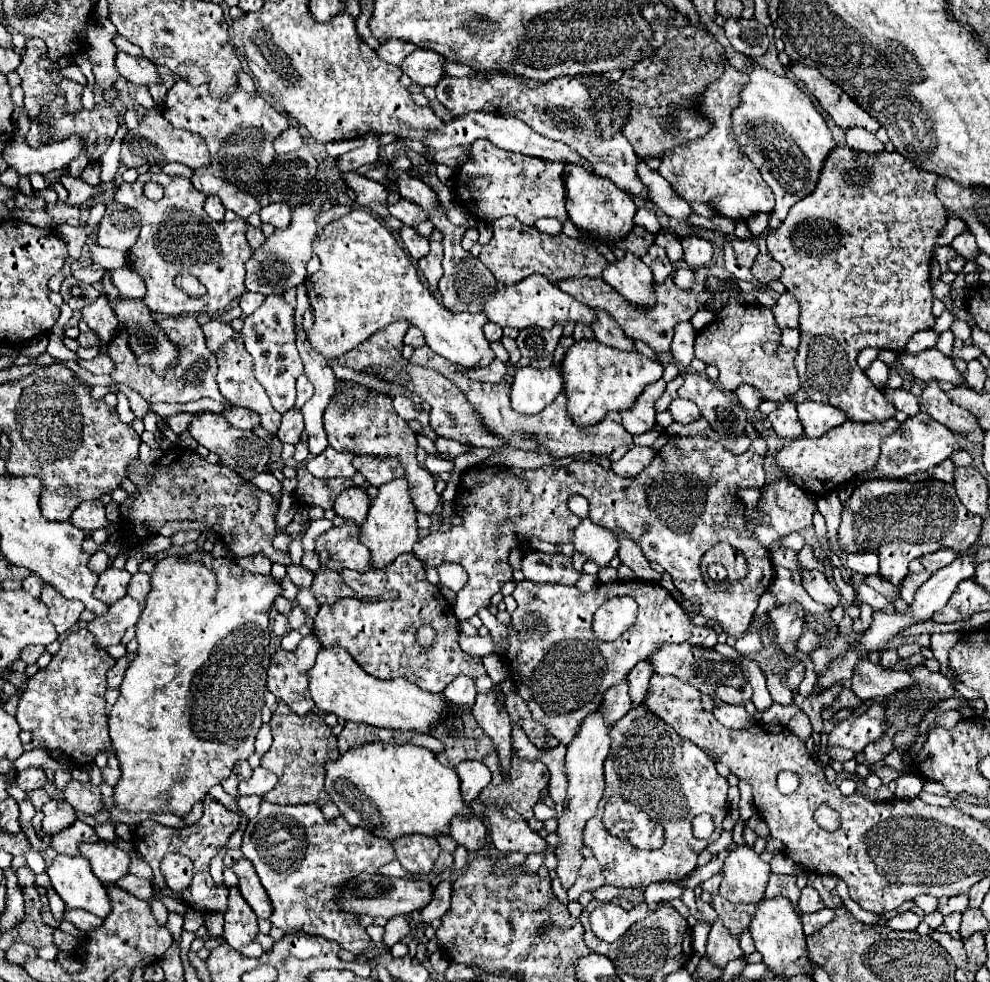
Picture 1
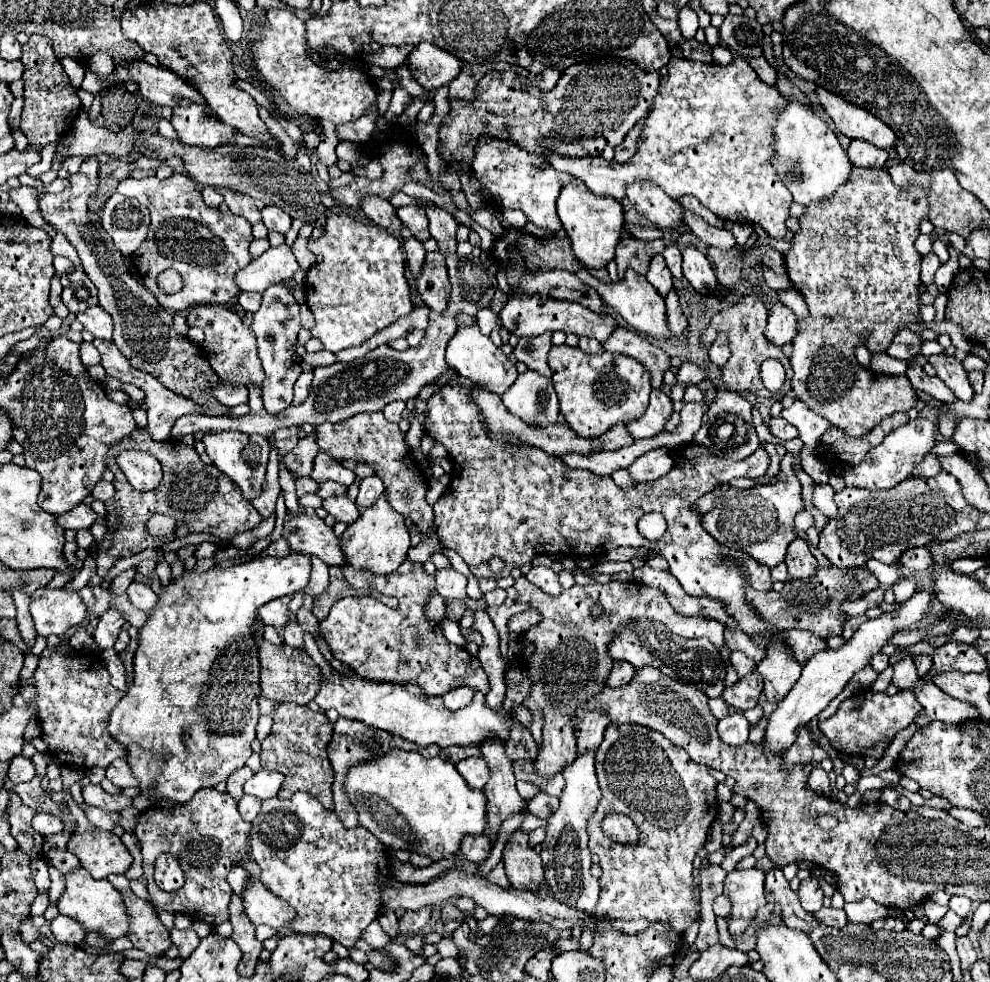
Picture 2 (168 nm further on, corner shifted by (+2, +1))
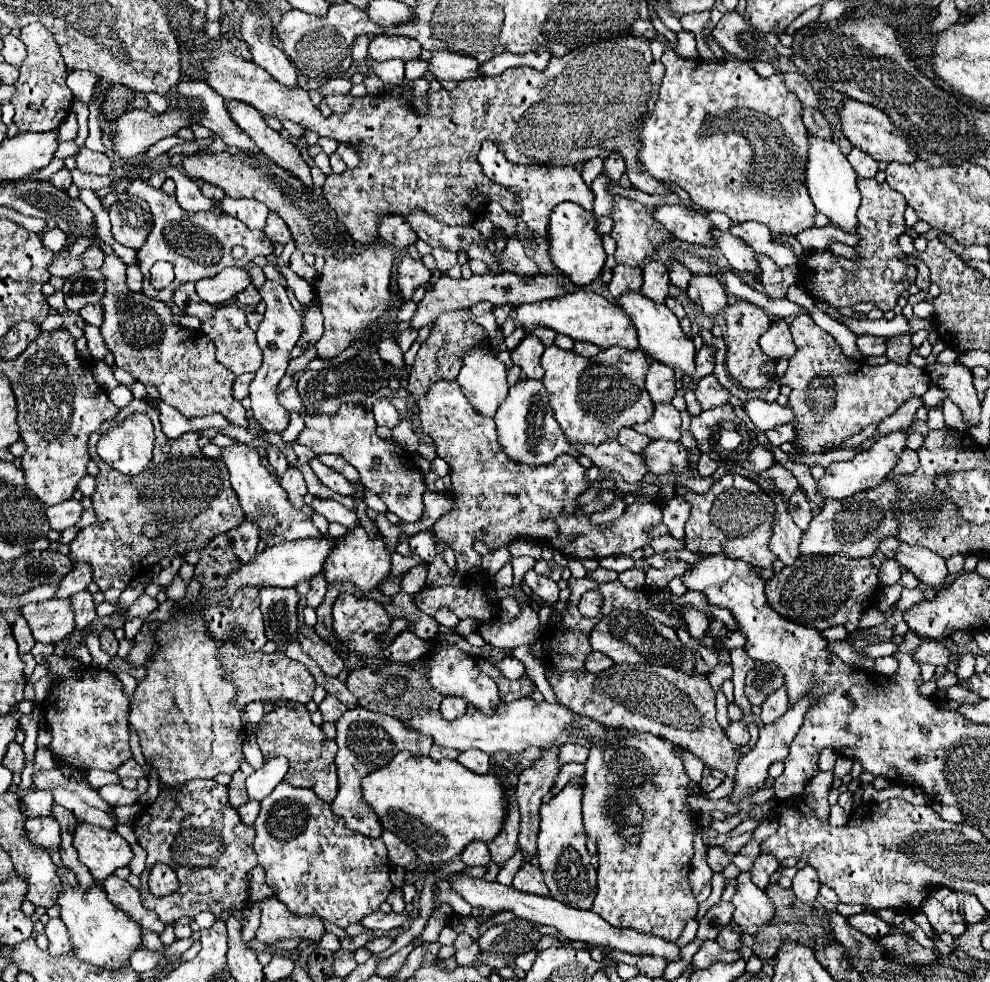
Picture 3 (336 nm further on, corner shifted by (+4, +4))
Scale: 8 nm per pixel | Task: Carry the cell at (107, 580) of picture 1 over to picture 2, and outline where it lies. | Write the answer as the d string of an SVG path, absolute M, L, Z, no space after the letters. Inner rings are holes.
M84 587L78 593L92 617L102 617L110 605L110 599L112 599L112 591L102 589L102 587Z

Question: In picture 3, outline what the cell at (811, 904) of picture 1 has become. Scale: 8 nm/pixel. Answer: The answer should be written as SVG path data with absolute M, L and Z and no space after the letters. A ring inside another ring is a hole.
M806 866L796 872L796 876L792 880L792 890L802 902L814 900L818 896L818 888L820 888L820 880L812 866Z

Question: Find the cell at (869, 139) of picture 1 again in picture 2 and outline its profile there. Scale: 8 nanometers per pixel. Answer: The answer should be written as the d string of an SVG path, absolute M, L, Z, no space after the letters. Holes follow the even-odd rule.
M852 139L850 147L848 147L848 157L850 157L850 161L852 161L854 167L882 169L884 163L886 163L886 159L888 159L888 151L876 149L874 145L868 145L868 141Z

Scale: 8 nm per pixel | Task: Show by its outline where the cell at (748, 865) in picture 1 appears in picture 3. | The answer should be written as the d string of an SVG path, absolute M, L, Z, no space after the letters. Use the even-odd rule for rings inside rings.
M740 872L736 876L736 894L732 904L736 908L732 922L736 922L746 934L756 934L758 926L774 912L774 904L768 900L766 892L754 886L750 872Z

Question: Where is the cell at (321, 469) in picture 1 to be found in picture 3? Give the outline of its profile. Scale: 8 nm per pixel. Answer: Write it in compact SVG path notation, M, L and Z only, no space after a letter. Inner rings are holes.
M312 458L312 460L310 460L310 466L312 466L314 474L318 476L318 480L320 480L324 486L328 486L330 490L334 490L334 492L338 492L338 494L346 494L346 496L352 496L352 494L354 494L352 484L350 484L340 472L328 468L328 466L322 464L318 458Z

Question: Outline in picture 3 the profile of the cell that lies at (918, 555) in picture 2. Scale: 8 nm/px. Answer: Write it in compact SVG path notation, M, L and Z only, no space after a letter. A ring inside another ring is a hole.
M884 538L884 540L880 542L880 552L882 552L886 558L894 558L900 544L902 544L902 542L900 542L898 538Z

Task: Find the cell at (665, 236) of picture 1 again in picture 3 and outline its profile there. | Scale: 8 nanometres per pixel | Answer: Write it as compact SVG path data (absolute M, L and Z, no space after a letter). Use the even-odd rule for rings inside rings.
M670 260L668 262L668 274L670 274L670 282L674 284L674 286L678 286L680 290L686 290L686 286L688 286L688 280L690 280L690 270L682 264L682 262L678 262L678 260Z

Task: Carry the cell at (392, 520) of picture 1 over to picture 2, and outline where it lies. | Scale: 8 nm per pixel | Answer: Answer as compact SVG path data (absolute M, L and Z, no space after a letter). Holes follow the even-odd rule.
M386 493L356 519L356 523L348 525L340 537L340 549L346 557L346 565L354 569L366 569L374 575L388 575L392 573L404 559L410 549L410 535L404 525L404 517L396 513L390 503L386 501Z

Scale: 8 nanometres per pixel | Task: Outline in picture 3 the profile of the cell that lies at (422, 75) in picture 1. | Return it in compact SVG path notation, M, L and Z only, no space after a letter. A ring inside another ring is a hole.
M438 50L438 52L432 52L432 58L428 60L428 72L432 72L438 82L442 80L460 82L460 80L478 76L478 62L464 54Z

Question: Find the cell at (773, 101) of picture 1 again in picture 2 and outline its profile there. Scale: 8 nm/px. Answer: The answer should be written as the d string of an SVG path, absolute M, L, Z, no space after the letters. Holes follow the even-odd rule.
M792 99L778 117L776 157L772 159L772 165L780 173L784 185L790 189L794 201L802 205L832 197L852 173L852 163L826 121L816 117L810 107Z

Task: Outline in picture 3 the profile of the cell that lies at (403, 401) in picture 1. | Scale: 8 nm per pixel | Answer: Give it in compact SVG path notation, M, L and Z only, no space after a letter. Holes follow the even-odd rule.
M378 398L372 406L372 414L374 414L378 426L394 428L400 422L400 412L392 406L392 398Z

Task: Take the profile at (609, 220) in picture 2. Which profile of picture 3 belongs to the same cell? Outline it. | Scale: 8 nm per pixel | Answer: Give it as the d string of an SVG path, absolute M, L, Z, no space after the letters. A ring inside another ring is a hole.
M562 202L550 214L548 242L550 242L550 258L554 260L556 268L564 276L568 276L574 284L586 286L602 274L606 252L602 248L602 234L598 232L598 220L594 212L588 212L574 202Z

